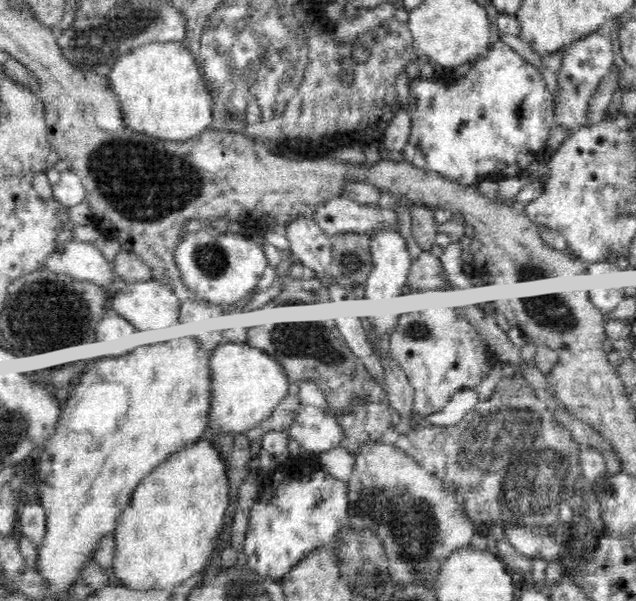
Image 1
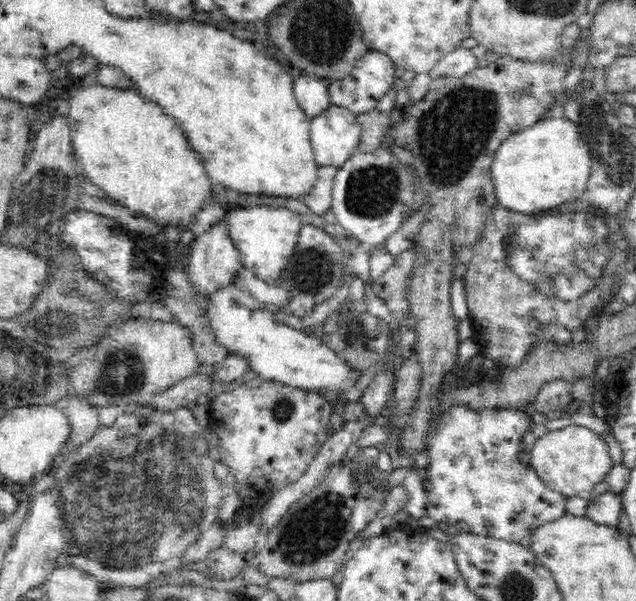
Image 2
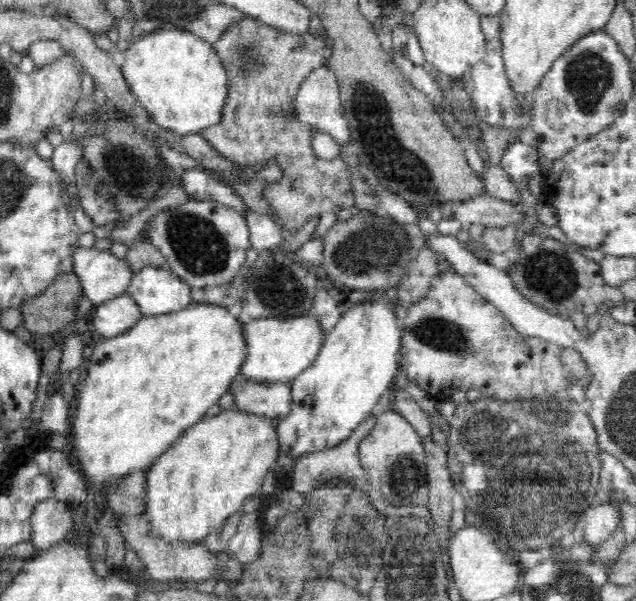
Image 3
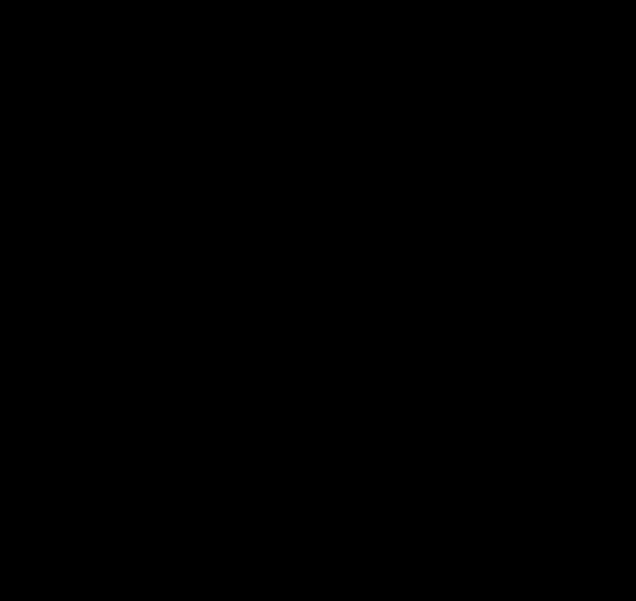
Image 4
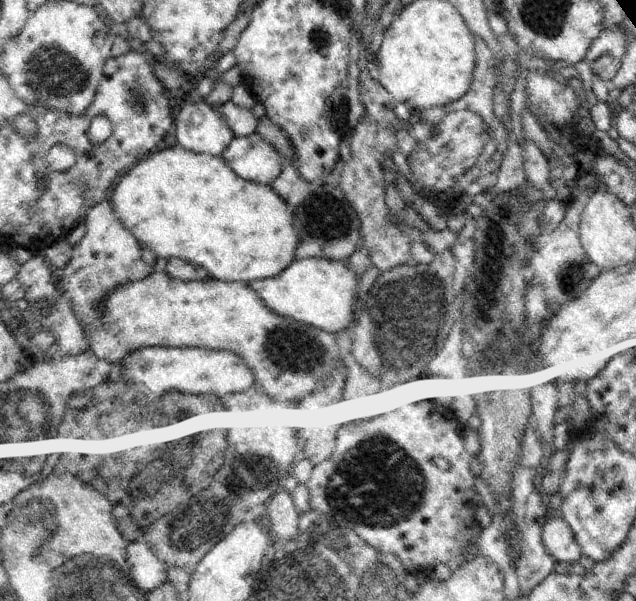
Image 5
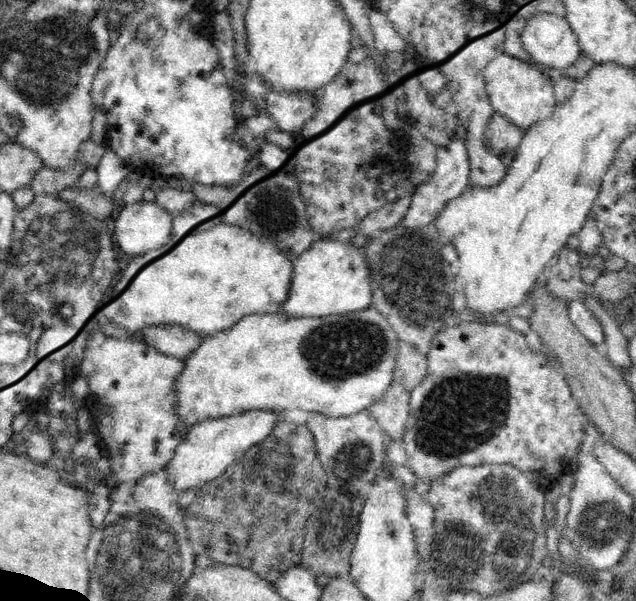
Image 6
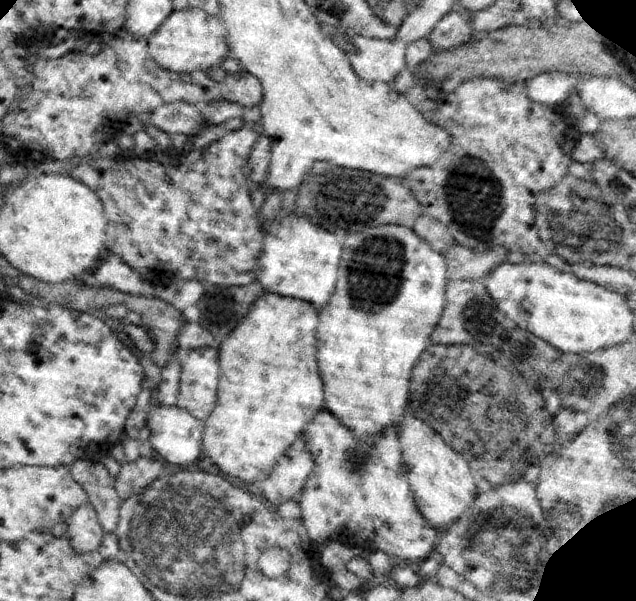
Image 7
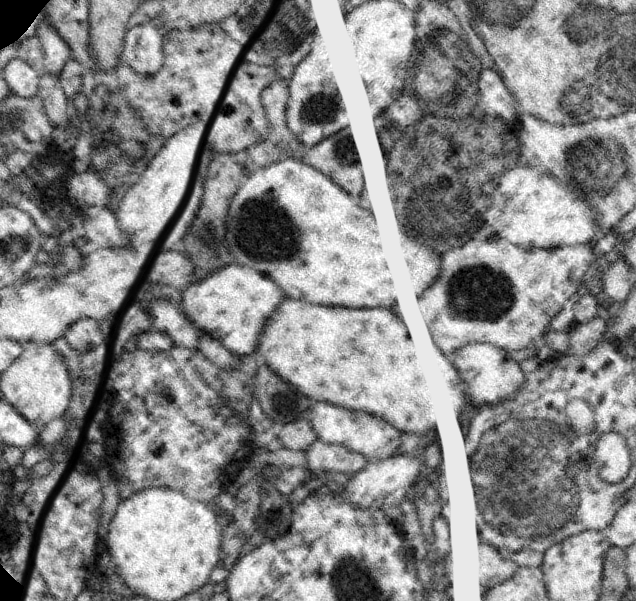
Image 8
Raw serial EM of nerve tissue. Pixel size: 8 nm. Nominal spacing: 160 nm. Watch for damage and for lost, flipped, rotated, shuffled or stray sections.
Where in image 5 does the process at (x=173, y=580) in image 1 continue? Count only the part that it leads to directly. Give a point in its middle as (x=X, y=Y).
(x=288, y=360)

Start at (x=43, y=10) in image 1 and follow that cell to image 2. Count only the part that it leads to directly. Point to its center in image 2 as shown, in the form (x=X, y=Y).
(x=625, y=75)

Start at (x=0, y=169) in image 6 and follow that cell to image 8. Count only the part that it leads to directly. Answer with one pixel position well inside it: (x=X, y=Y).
(x=486, y=566)

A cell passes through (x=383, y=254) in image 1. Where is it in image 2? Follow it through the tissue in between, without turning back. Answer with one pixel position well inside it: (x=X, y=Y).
(x=274, y=352)

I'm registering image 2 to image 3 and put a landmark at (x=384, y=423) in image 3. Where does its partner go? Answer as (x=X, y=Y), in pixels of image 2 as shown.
(x=193, y=359)

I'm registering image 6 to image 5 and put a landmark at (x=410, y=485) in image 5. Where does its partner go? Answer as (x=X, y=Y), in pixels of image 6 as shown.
(x=485, y=397)

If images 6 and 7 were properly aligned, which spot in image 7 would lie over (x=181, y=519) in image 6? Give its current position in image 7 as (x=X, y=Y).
(x=484, y=500)

